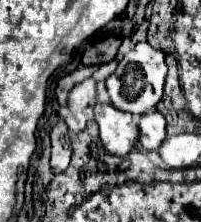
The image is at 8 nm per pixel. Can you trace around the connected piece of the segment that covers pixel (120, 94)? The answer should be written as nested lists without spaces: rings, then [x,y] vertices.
[[[141,41],[131,51],[127,51],[123,59],[119,59],[115,73],[105,79],[105,87],[111,95],[111,103],[117,109],[133,113],[133,115],[143,115],[143,113],[153,111],[155,105],[161,101],[165,75],[167,75],[165,53],[153,49],[147,41]]]

